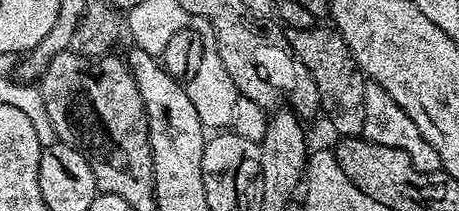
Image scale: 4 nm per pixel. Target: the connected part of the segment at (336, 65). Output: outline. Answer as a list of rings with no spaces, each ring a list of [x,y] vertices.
[[[335,28],[291,30],[288,44],[296,58],[310,71],[314,87],[318,87],[320,109],[328,121],[340,132],[341,138],[359,137],[364,131],[364,87],[366,78],[354,63],[346,43]]]

